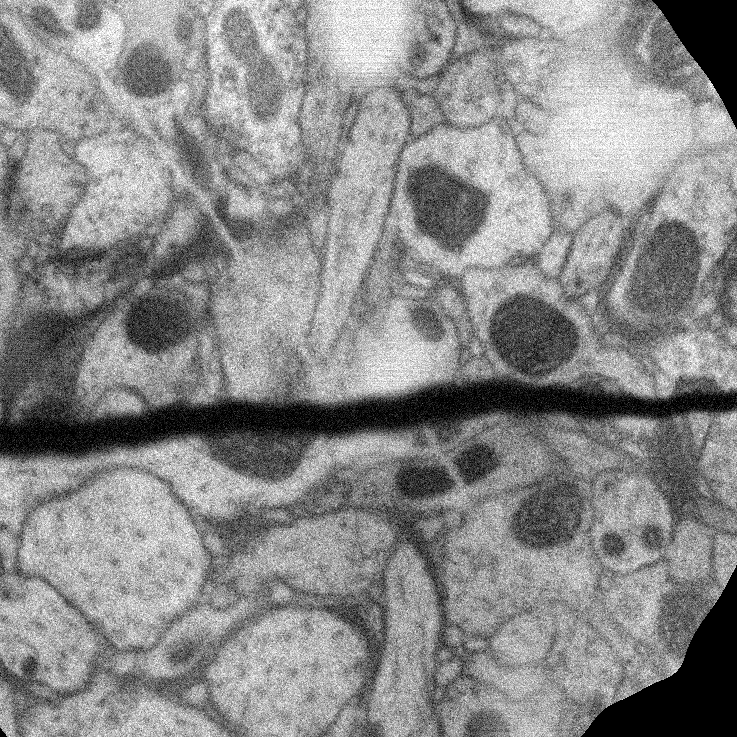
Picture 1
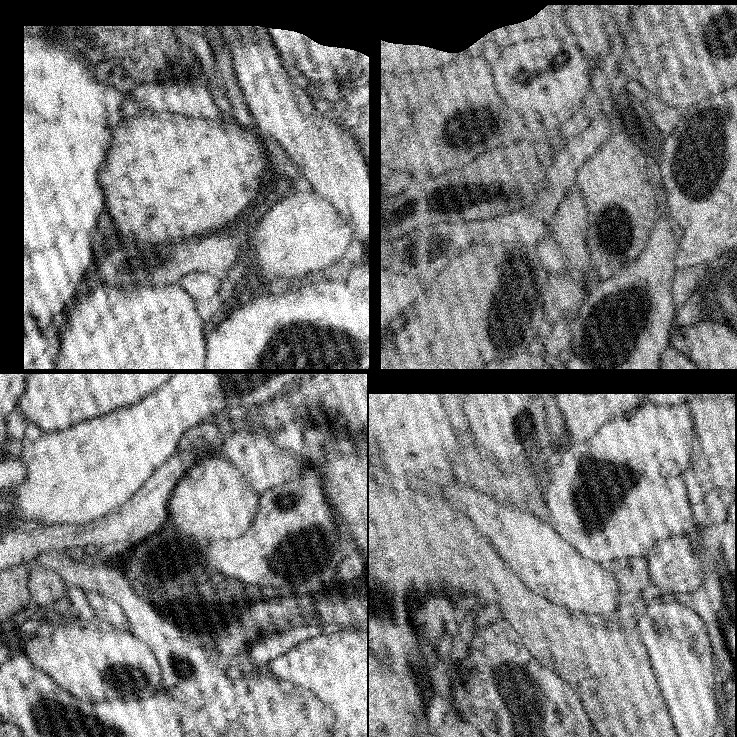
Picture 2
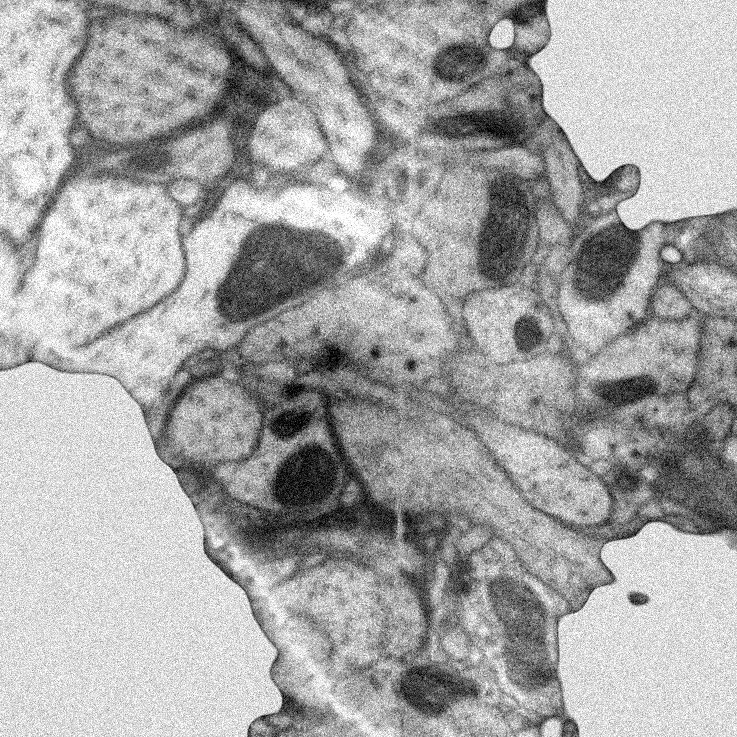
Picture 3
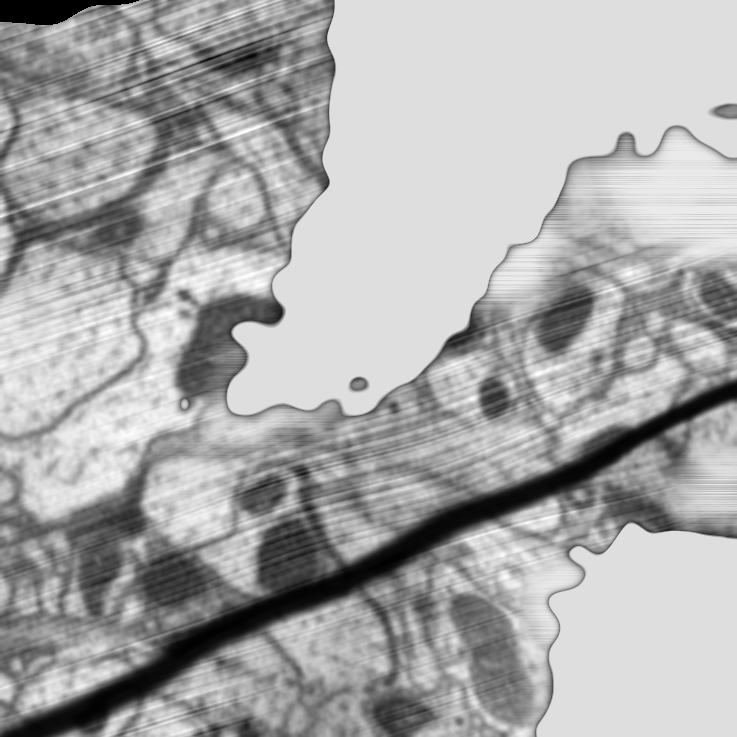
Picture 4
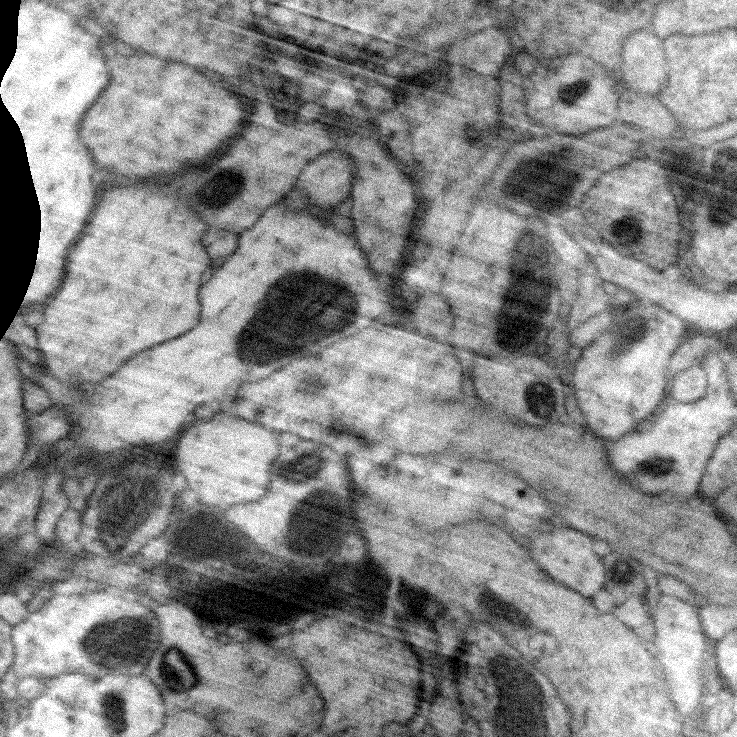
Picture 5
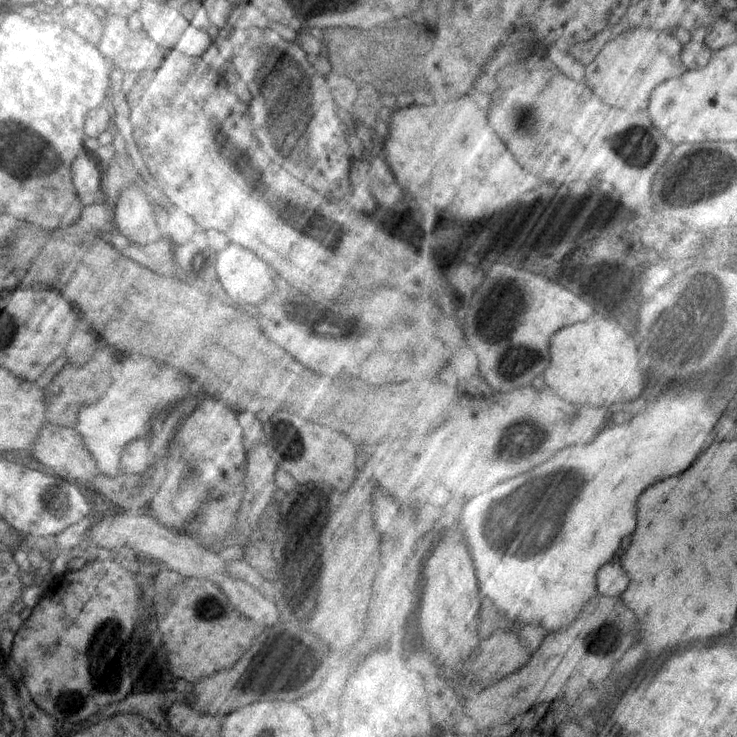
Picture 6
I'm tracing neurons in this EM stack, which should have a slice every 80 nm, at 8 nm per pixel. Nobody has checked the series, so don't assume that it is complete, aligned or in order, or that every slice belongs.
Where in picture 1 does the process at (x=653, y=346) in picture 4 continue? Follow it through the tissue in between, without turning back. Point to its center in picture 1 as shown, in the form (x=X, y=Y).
(x=552, y=258)

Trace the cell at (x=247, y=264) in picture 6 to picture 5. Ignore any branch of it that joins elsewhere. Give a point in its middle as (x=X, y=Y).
(x=567, y=556)

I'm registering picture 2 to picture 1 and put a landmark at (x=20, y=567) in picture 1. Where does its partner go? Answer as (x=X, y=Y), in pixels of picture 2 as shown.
(x=16, y=407)

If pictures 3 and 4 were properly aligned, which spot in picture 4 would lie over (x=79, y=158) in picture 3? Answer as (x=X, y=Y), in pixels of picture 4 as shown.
(x=24, y=241)

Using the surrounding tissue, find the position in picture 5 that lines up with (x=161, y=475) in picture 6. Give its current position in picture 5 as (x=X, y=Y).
(x=668, y=366)

